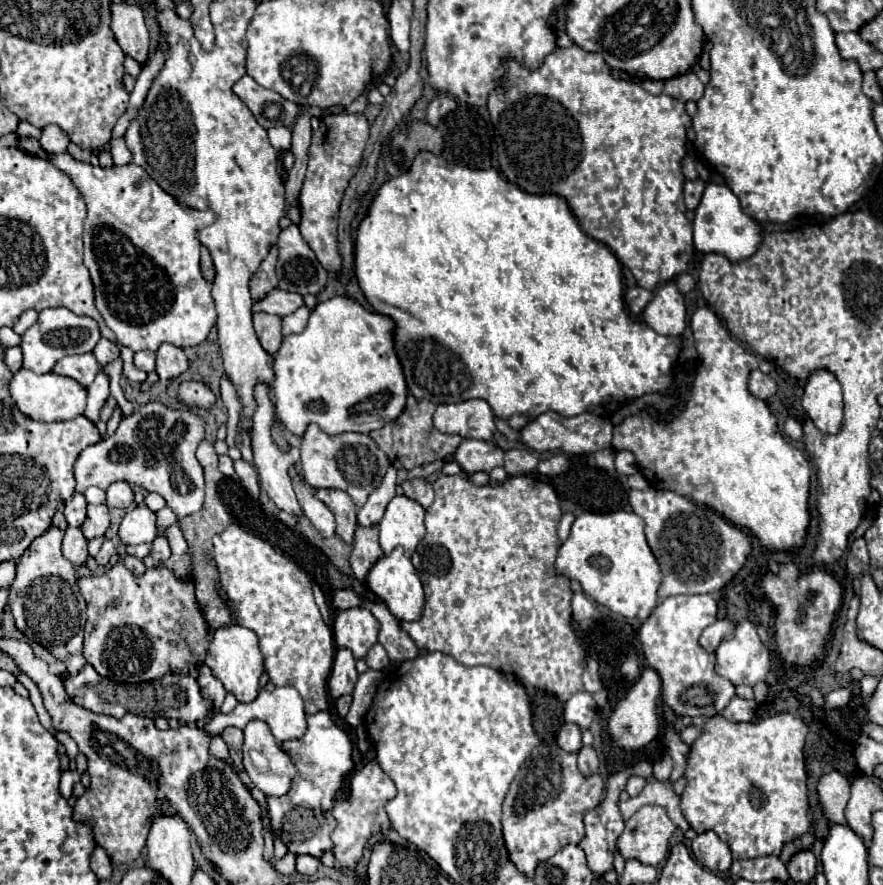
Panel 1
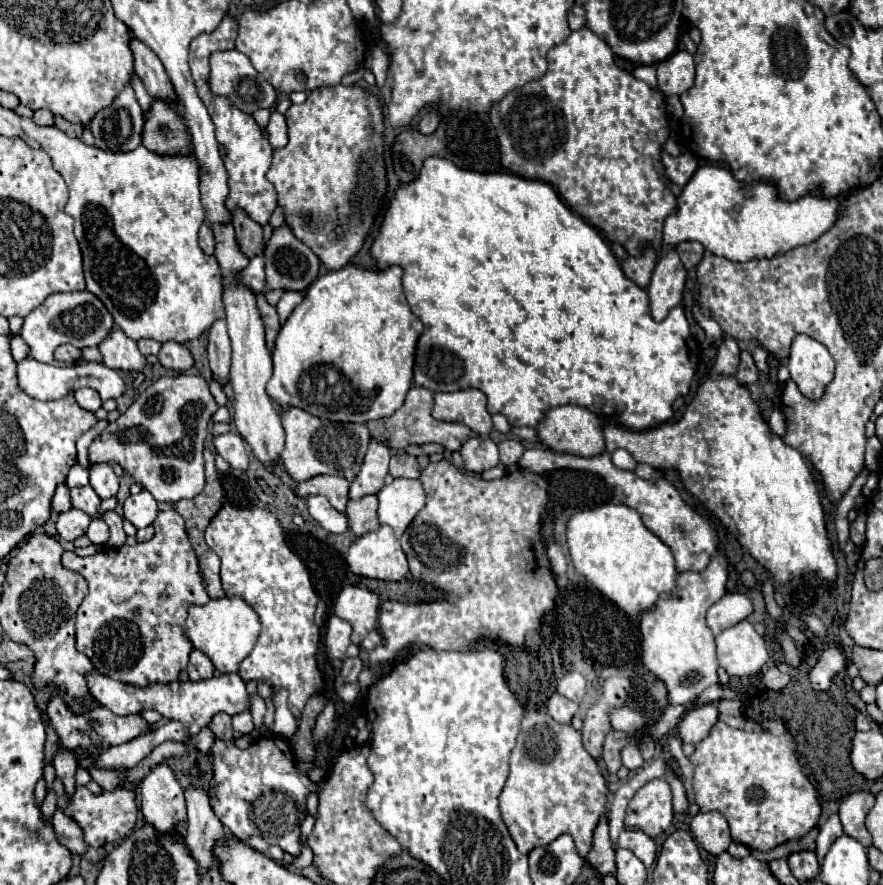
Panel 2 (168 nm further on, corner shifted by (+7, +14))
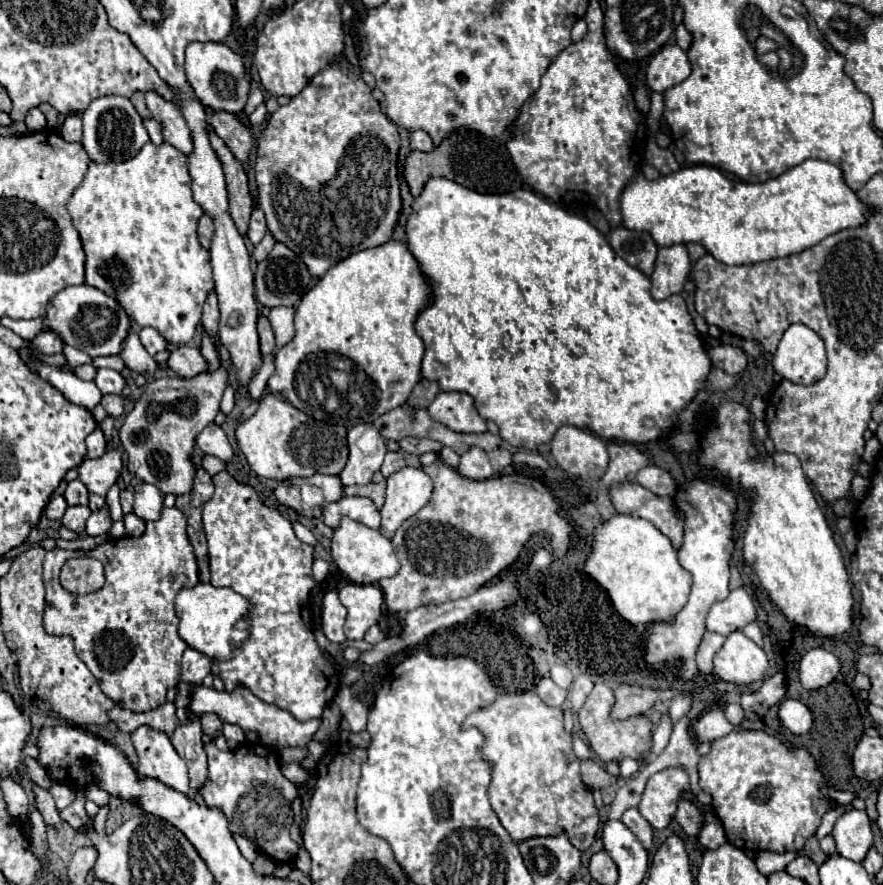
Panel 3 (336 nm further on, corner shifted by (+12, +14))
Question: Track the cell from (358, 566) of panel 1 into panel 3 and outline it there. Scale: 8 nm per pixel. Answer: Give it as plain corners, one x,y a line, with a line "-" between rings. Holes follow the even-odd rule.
370,482
364,486
346,486
344,494
346,496
366,496
376,504
376,508
380,508
384,504
384,490
386,490
386,484

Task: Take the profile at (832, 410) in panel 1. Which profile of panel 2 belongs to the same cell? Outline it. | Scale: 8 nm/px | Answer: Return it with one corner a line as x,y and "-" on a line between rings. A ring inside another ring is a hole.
797,334
791,344
787,368
801,394
817,400
821,398
825,386
833,380
835,362
821,342
807,334

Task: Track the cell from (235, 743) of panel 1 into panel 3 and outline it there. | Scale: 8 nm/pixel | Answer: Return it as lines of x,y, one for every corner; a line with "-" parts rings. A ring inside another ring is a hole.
204,714
204,716
200,718
200,722
202,722
202,730
204,730
204,734
208,734
210,738
218,738
218,736
222,736
222,722
220,722
218,716

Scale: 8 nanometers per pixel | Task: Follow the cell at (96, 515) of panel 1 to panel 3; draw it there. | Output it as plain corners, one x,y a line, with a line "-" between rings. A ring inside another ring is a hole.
72,480
68,482
68,488
64,492
64,498
70,506
74,504
82,504
82,506
88,506
88,490
84,488
84,484
80,480

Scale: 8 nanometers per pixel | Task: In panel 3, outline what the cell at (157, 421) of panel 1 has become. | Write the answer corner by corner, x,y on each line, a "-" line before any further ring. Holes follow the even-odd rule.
218,368
214,374
202,372
194,378
158,378
144,388
142,398
134,404
134,410
126,414
118,432
130,474
142,482
156,484
162,496
180,496
192,490
196,474
192,462
196,436
214,422
222,392
226,388
226,376
228,372

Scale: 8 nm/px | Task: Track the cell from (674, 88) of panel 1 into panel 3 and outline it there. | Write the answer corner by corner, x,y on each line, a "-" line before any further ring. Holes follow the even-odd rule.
678,44
664,46
658,54
652,56
646,68
648,86
660,94
684,82
688,74
690,74
690,60
688,54

